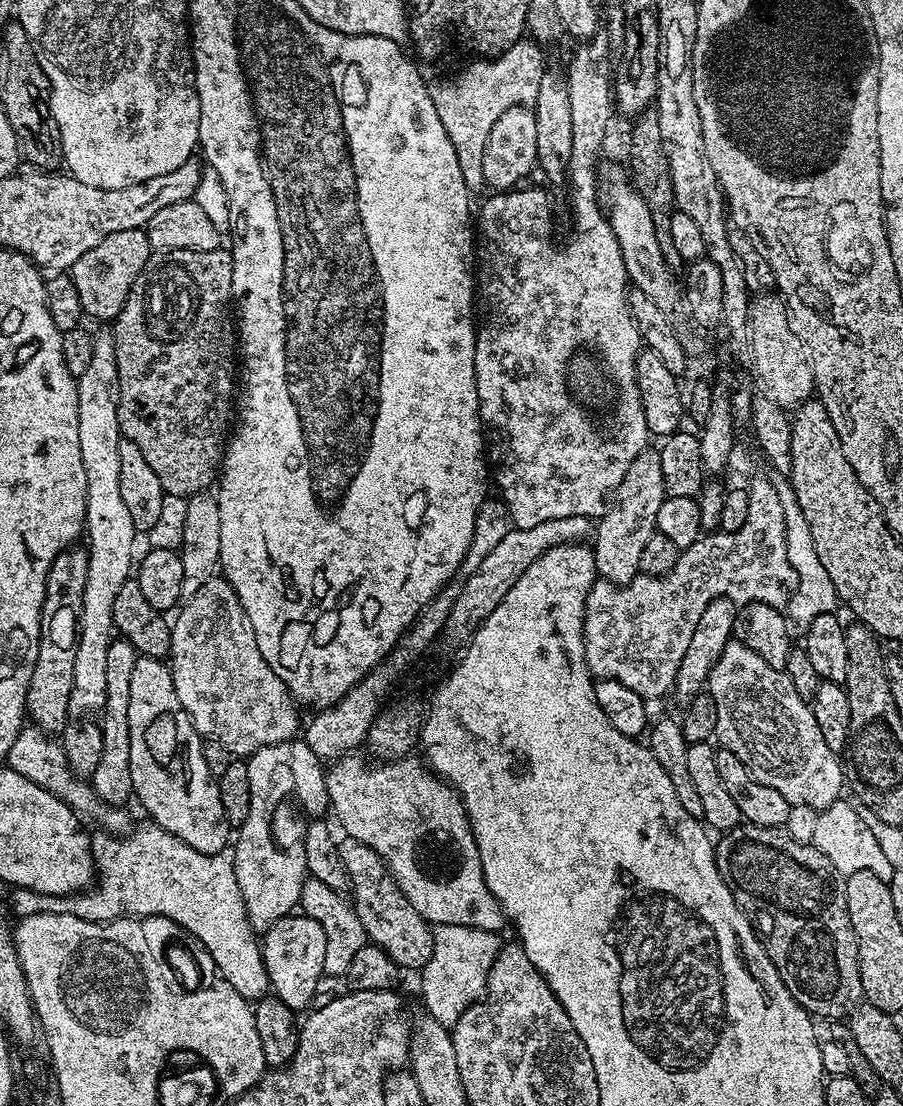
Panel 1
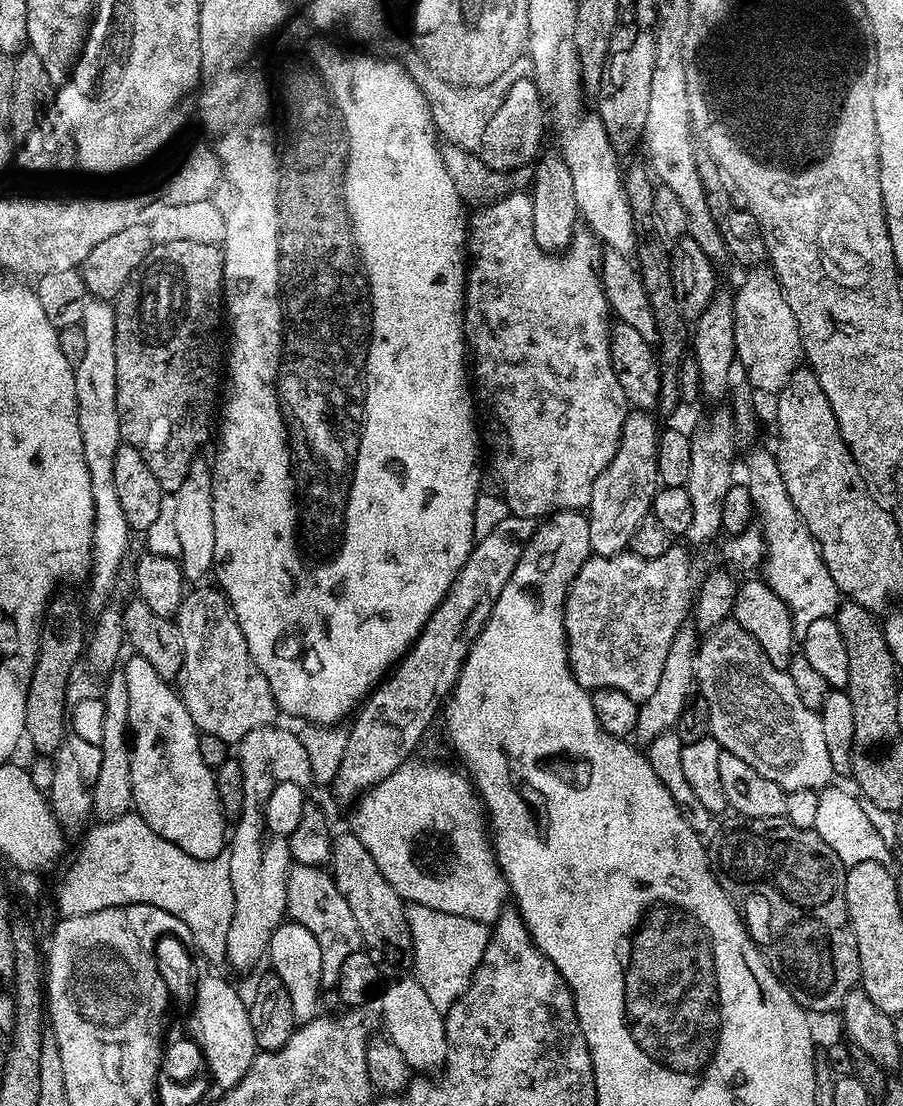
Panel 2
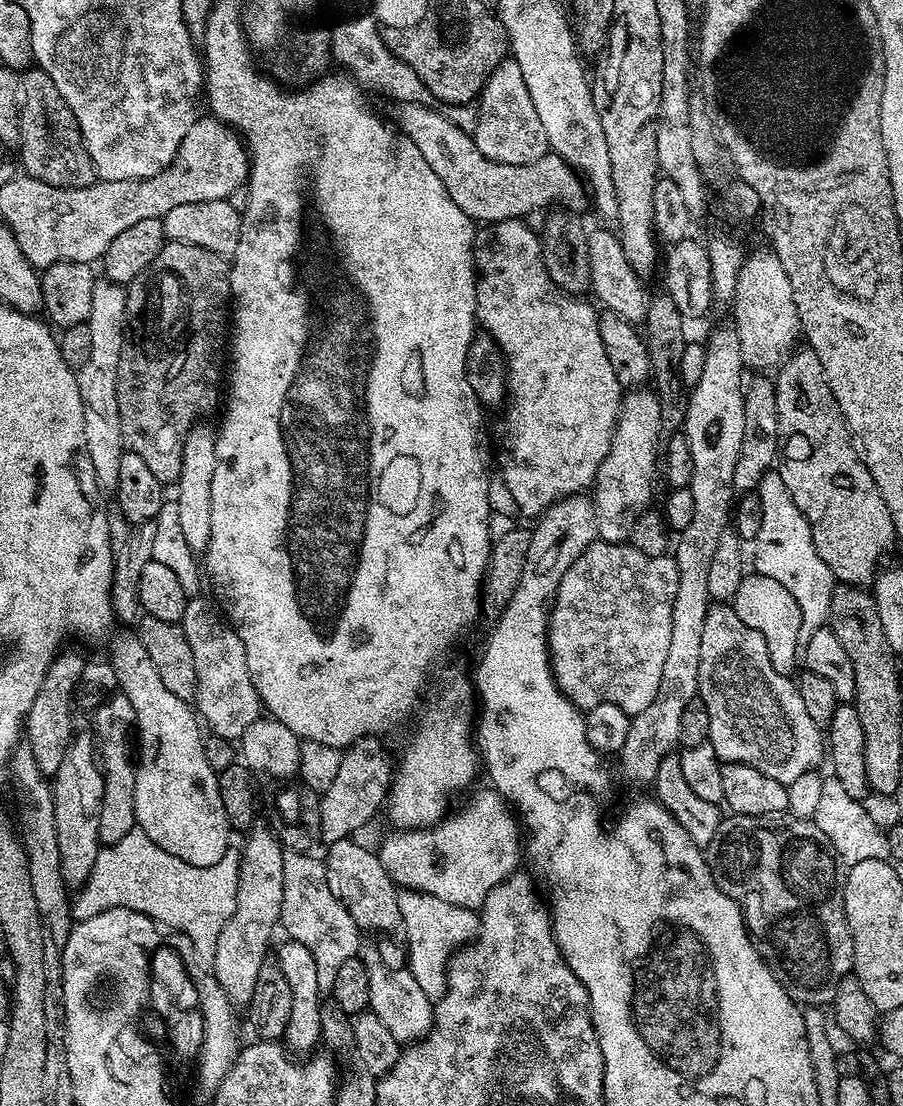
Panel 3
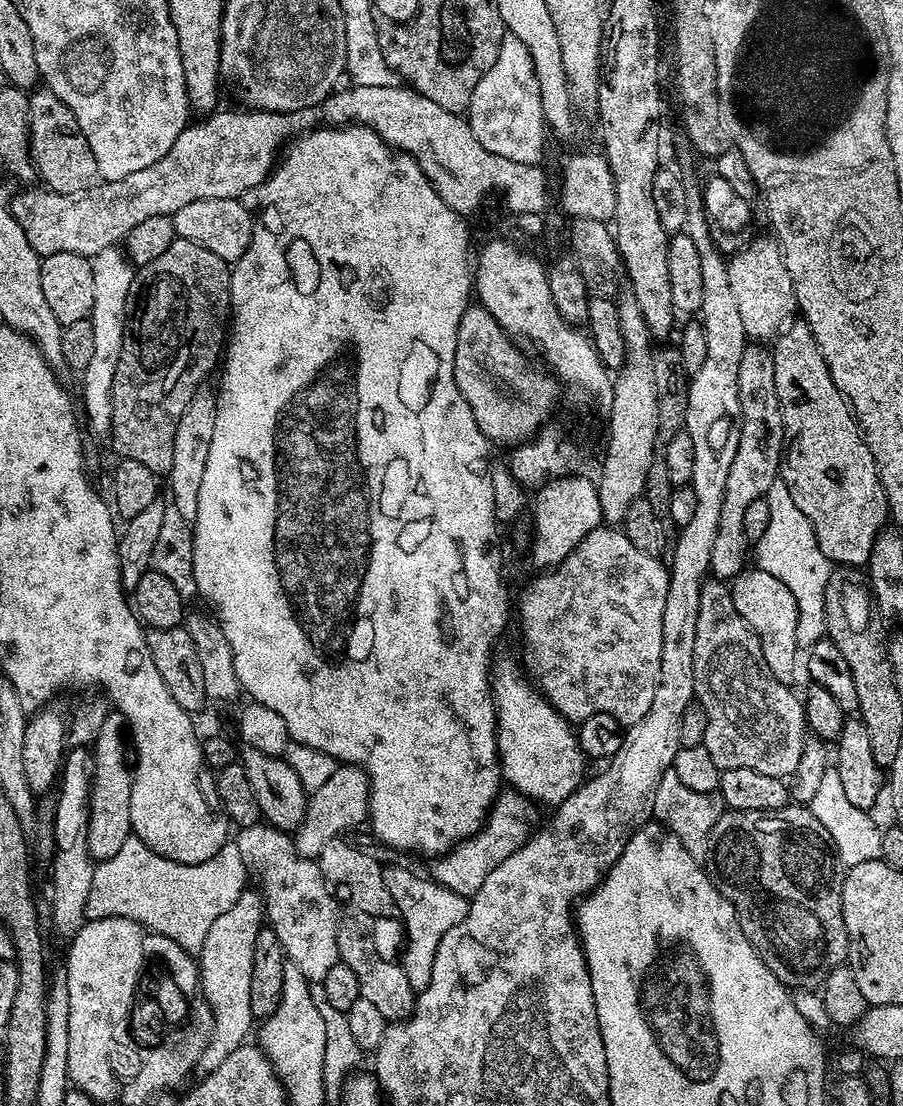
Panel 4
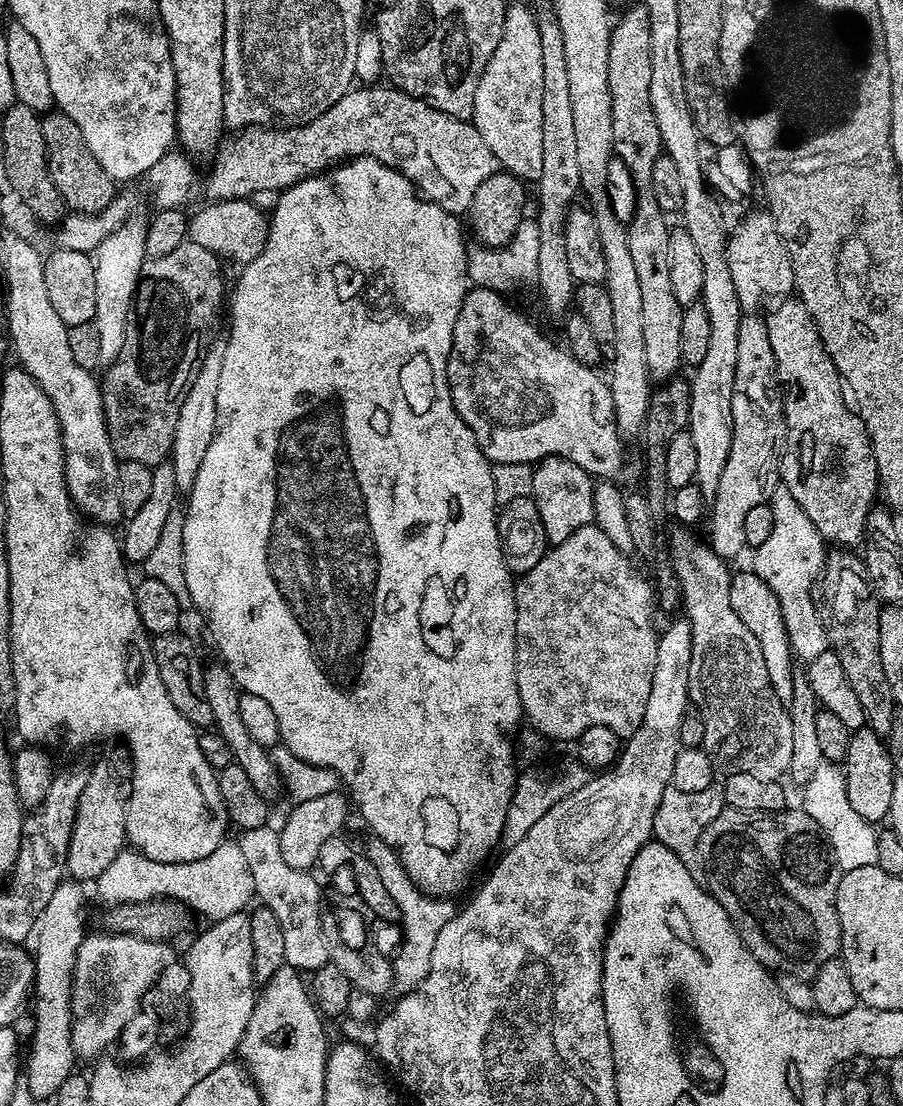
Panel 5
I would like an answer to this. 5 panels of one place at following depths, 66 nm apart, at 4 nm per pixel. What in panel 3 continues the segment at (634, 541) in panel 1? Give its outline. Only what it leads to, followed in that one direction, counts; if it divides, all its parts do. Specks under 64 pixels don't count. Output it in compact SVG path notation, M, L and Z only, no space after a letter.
M628 390L623 393L610 454L596 475L596 530L599 539L606 544L625 543L631 537L634 522L638 522L640 515L649 511L651 505L648 503L652 500L652 479L658 476L658 453L665 431L659 398L655 391L644 391Z

